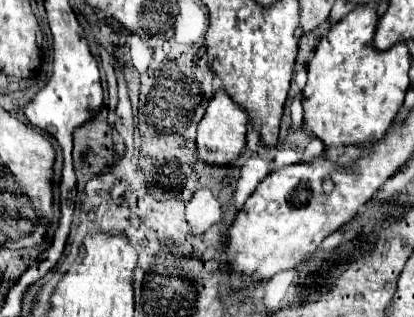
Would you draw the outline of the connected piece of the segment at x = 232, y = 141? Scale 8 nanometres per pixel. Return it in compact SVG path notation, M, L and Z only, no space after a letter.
M217 92L205 110L203 120L197 128L197 154L207 164L229 164L233 162L245 148L245 134L249 128L249 114L231 100L227 92Z

